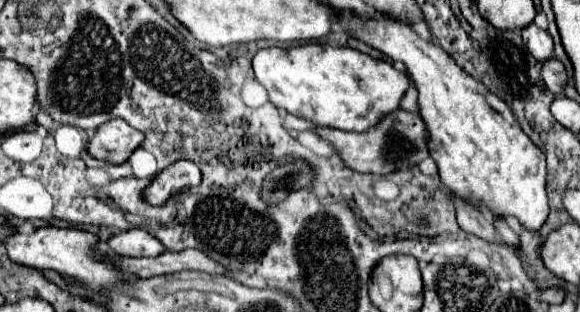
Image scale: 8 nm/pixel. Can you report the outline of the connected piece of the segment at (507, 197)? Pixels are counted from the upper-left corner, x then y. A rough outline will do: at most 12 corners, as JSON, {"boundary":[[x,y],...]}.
{"boundary":[[349,20],[401,60],[441,184],[539,230],[547,168],[511,108],[433,40]]}

